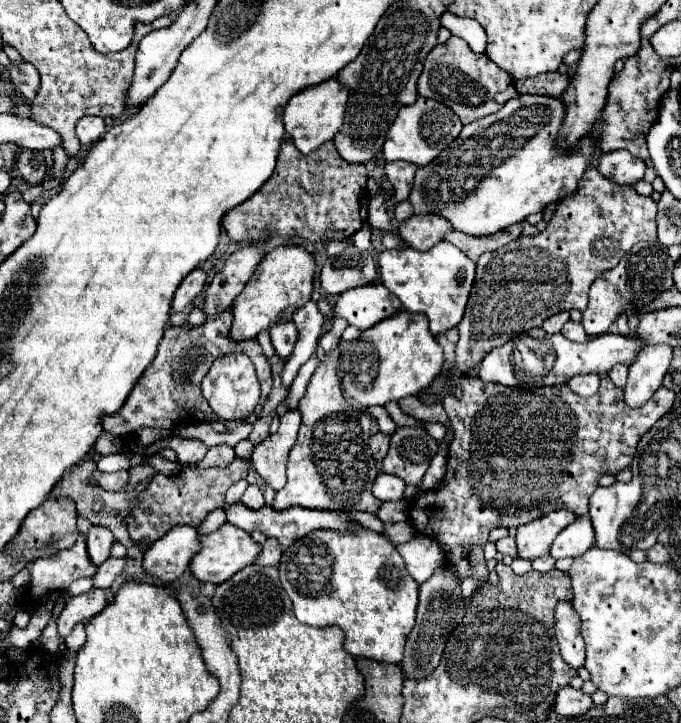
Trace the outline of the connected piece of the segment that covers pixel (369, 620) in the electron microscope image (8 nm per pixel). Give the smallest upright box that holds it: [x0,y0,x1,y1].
[278,526,418,664]

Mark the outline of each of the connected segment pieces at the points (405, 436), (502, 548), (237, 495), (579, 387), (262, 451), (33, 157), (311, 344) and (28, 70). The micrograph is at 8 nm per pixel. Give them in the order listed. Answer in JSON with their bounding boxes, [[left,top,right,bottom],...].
[[382,428,438,488],[496,536,516,558],[224,480,248,506],[568,374,600,396],[252,410,301,490],[16,150,46,184],[280,302,324,388],[10,62,40,100]]

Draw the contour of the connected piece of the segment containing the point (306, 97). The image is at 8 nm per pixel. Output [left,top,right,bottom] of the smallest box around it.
[282,78,348,154]

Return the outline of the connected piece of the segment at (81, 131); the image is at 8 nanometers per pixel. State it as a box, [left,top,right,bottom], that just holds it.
[76,116,104,144]

